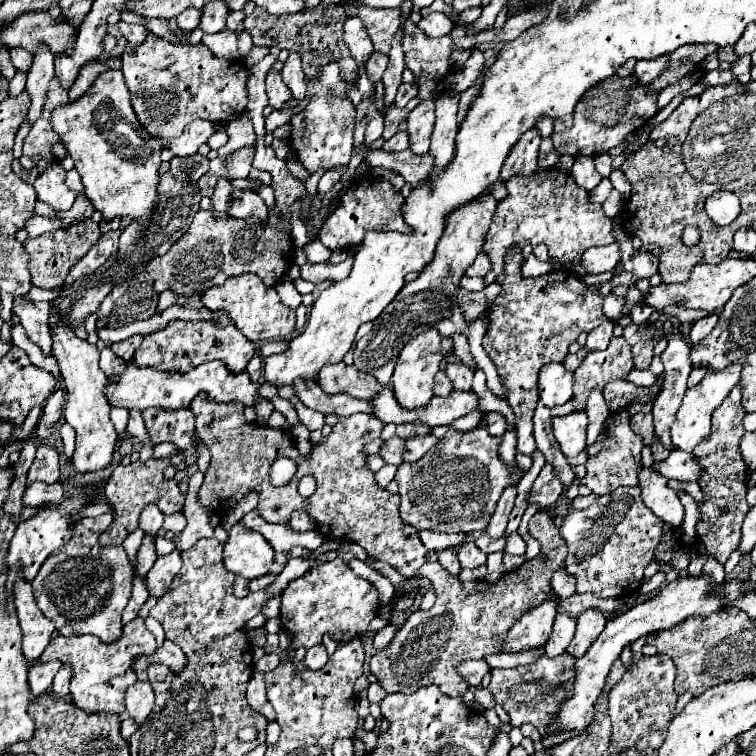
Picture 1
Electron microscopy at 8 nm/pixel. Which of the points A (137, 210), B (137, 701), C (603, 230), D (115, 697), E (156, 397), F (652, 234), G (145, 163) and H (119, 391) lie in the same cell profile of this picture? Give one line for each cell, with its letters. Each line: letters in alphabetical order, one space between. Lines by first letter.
A G
B
C
D
E H
F

